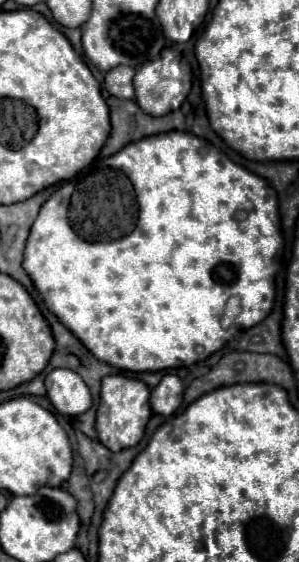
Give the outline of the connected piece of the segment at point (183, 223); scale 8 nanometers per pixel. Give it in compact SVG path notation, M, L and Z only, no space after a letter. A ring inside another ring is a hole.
M165 132L155 134L149 138L141 138L137 142L127 144L117 154L103 158L103 168L91 170L89 174L81 176L75 184L73 192L73 180L65 182L43 206L37 216L37 220L31 226L31 234L27 238L25 246L25 260L23 268L33 280L39 296L47 304L47 308L57 316L57 320L69 328L83 344L85 348L101 362L107 362L119 370L129 372L159 372L167 368L189 367L199 360L209 358L217 350L221 350L237 330L251 328L259 324L273 308L275 300L273 256L277 254L279 246L283 244L281 228L279 228L279 206L277 206L277 194L269 186L267 180L261 176L249 172L247 168L235 164L227 158L221 150L211 146L199 136L193 136L189 132ZM231 296L241 298L241 314L235 318L231 328L221 326L221 316L225 310L225 304Z

